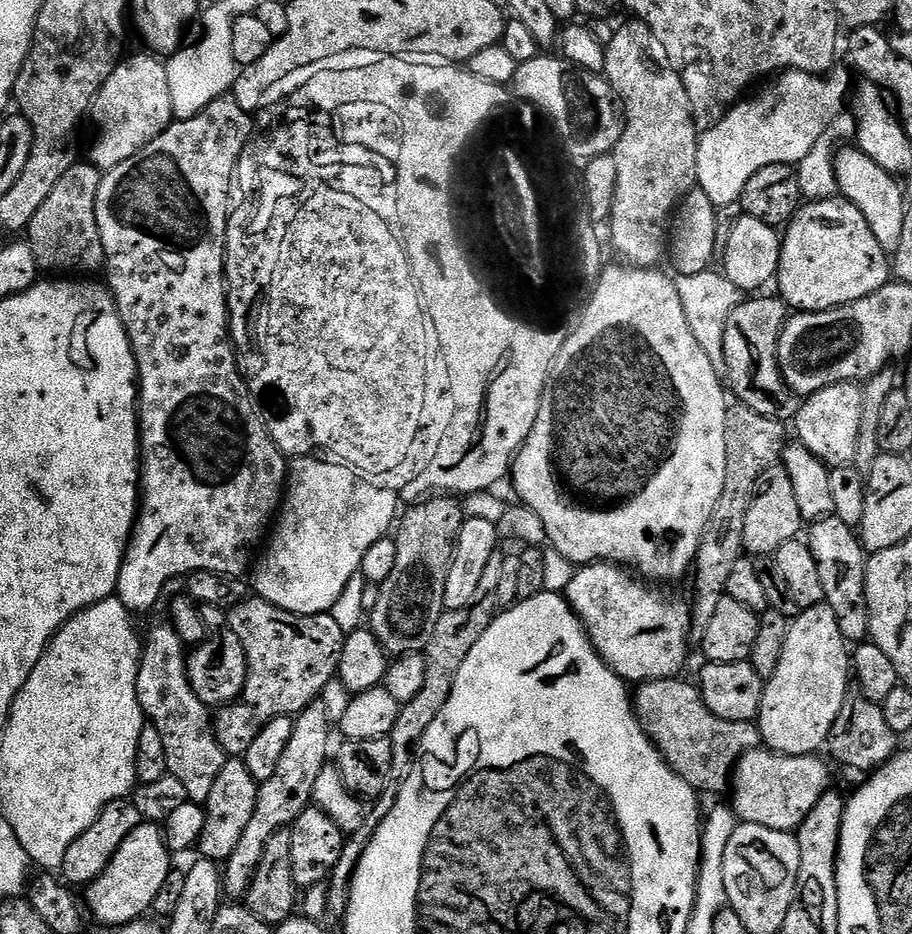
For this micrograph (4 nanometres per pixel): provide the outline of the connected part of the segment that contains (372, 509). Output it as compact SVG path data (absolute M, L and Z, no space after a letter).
M315 455L298 456L287 465L286 491L274 520L272 545L268 548L268 556L261 555L255 561L250 579L255 595L282 610L303 616L332 611L334 602L338 602L342 590L346 590L346 582L358 575L366 550L389 535L398 516L397 493L374 486L371 480L343 462L316 459Z

